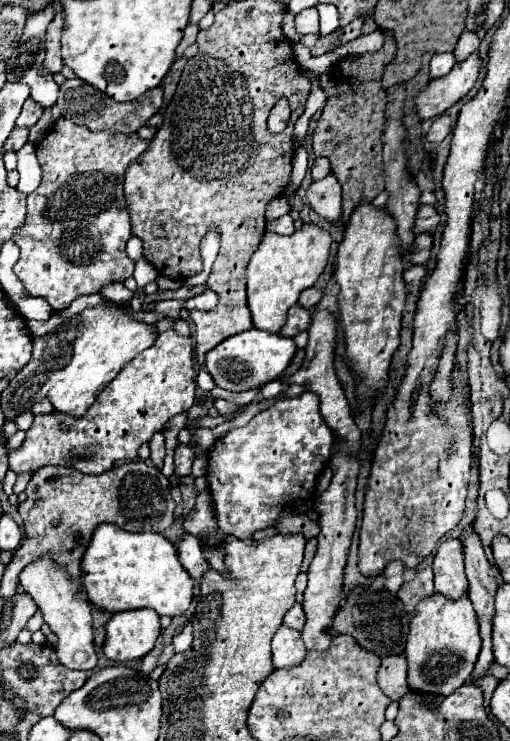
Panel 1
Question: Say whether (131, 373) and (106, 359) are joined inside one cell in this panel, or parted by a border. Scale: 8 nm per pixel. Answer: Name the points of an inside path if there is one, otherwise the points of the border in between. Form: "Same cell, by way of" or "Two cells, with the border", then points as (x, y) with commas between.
Two cells, with the border (88, 412), (96, 398), (100, 395), (100, 392), (122, 371), (124, 364), (127, 364), (140, 352), (152, 346), (157, 338), (157, 333)

